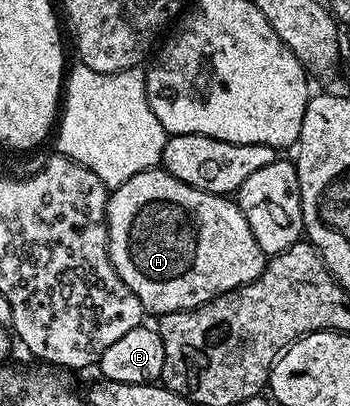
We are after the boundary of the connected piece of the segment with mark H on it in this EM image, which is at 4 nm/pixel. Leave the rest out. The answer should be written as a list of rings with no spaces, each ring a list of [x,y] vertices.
[[[160,166],[134,174],[134,178],[126,178],[122,186],[111,189],[108,198],[108,253],[118,278],[138,294],[138,302],[142,302],[145,313],[156,312],[157,317],[167,312],[197,308],[223,292],[254,282],[266,263],[264,252],[254,234],[250,234],[250,222],[246,222],[235,199],[198,190],[174,178]]]

